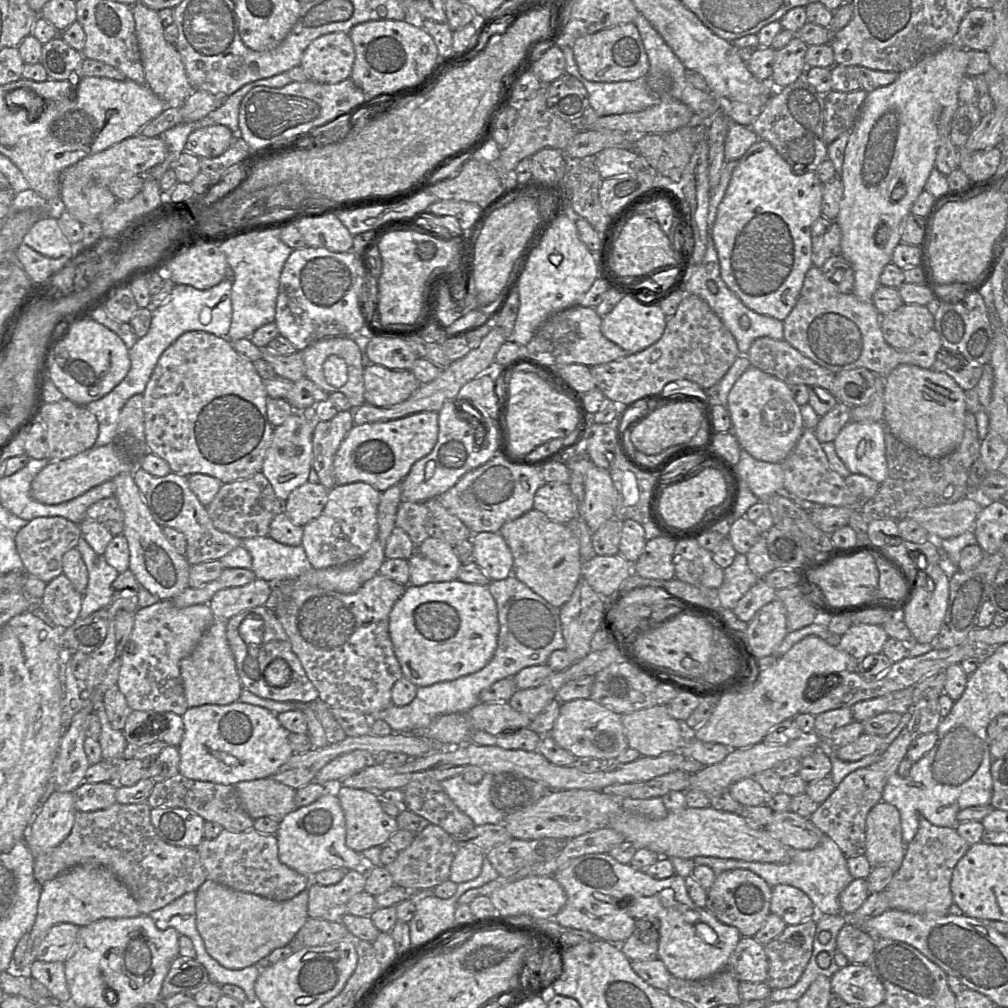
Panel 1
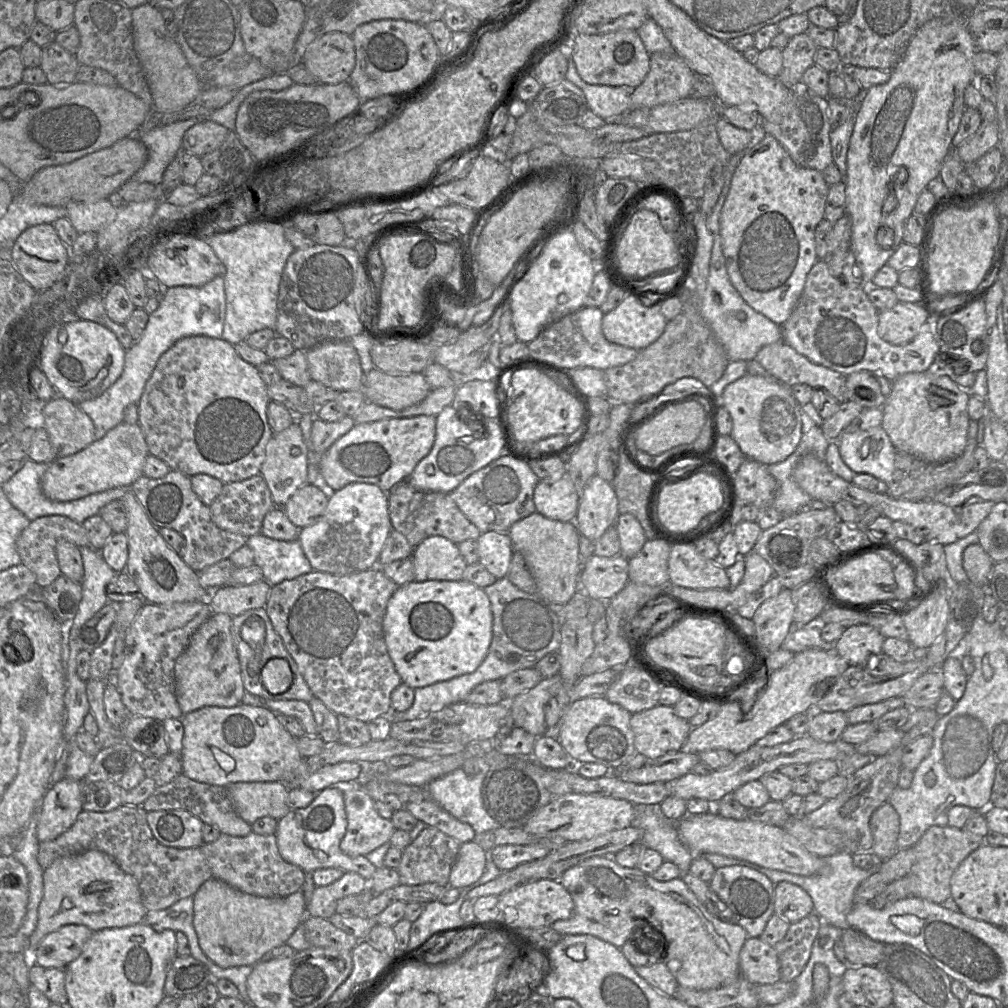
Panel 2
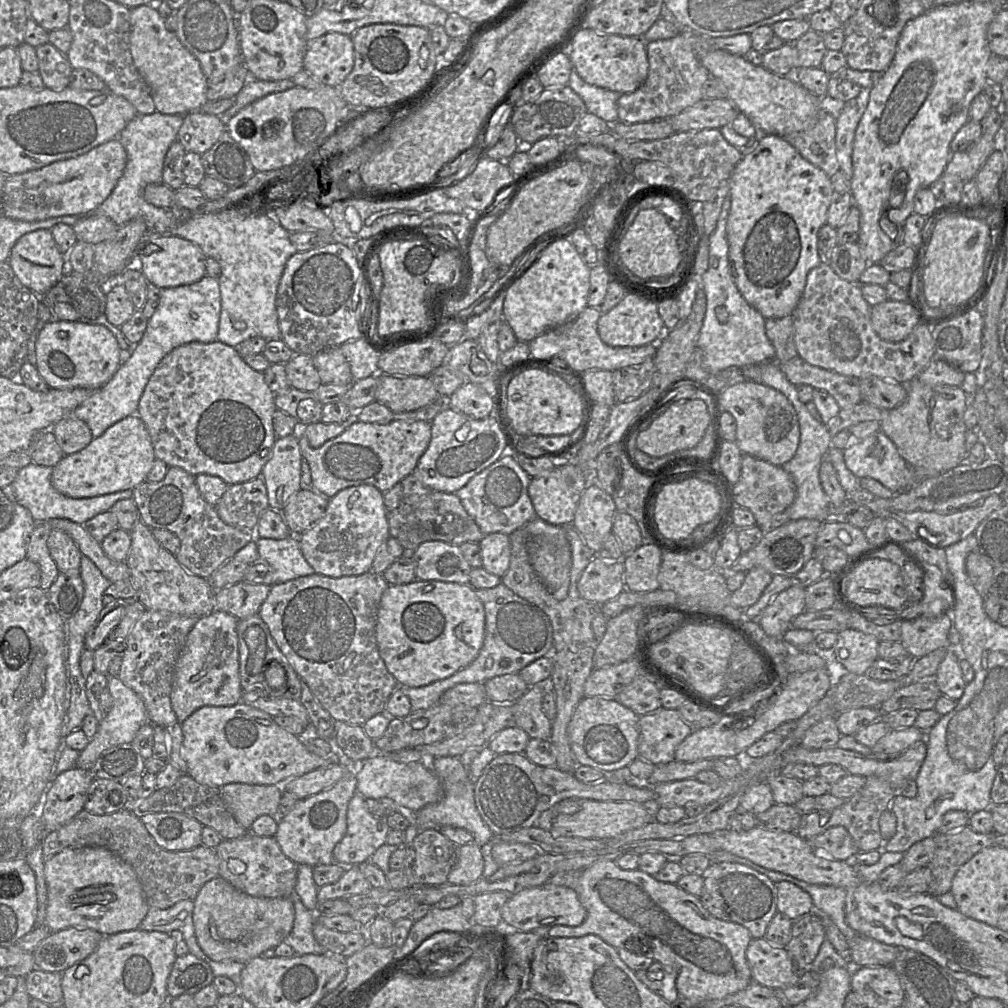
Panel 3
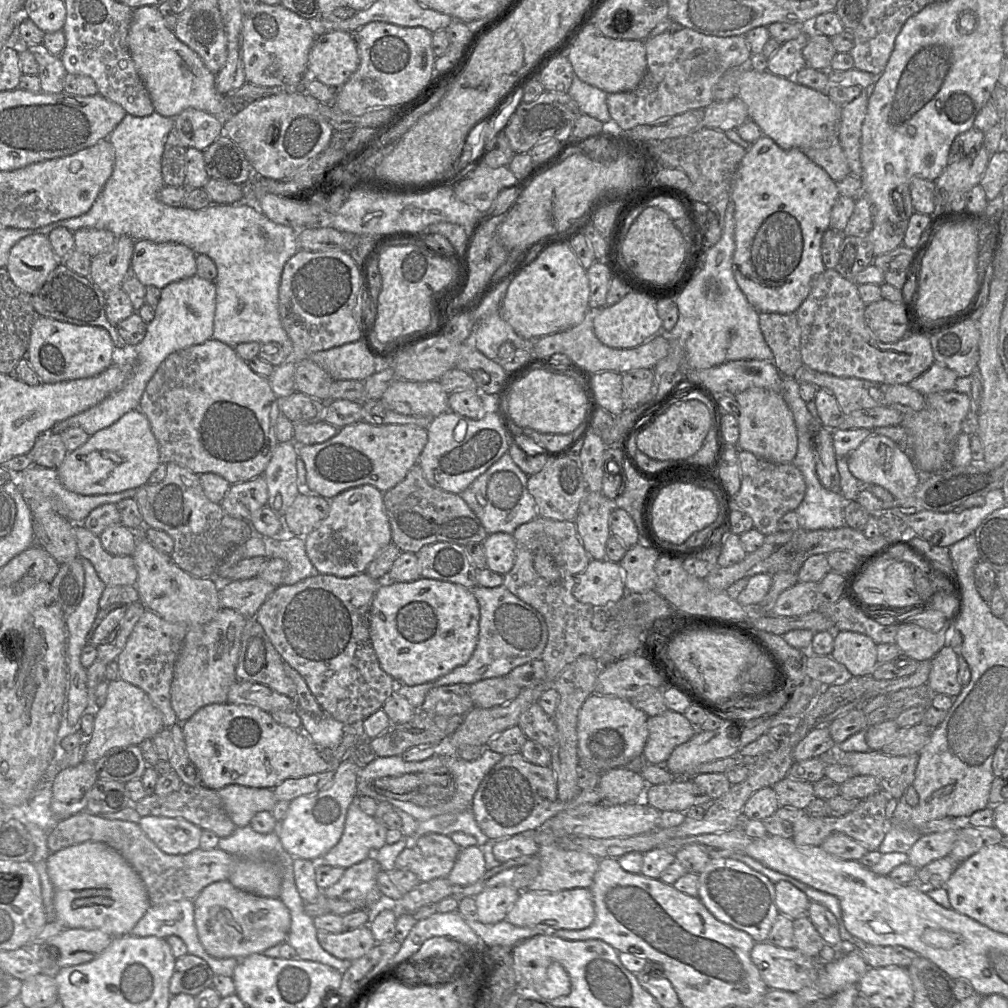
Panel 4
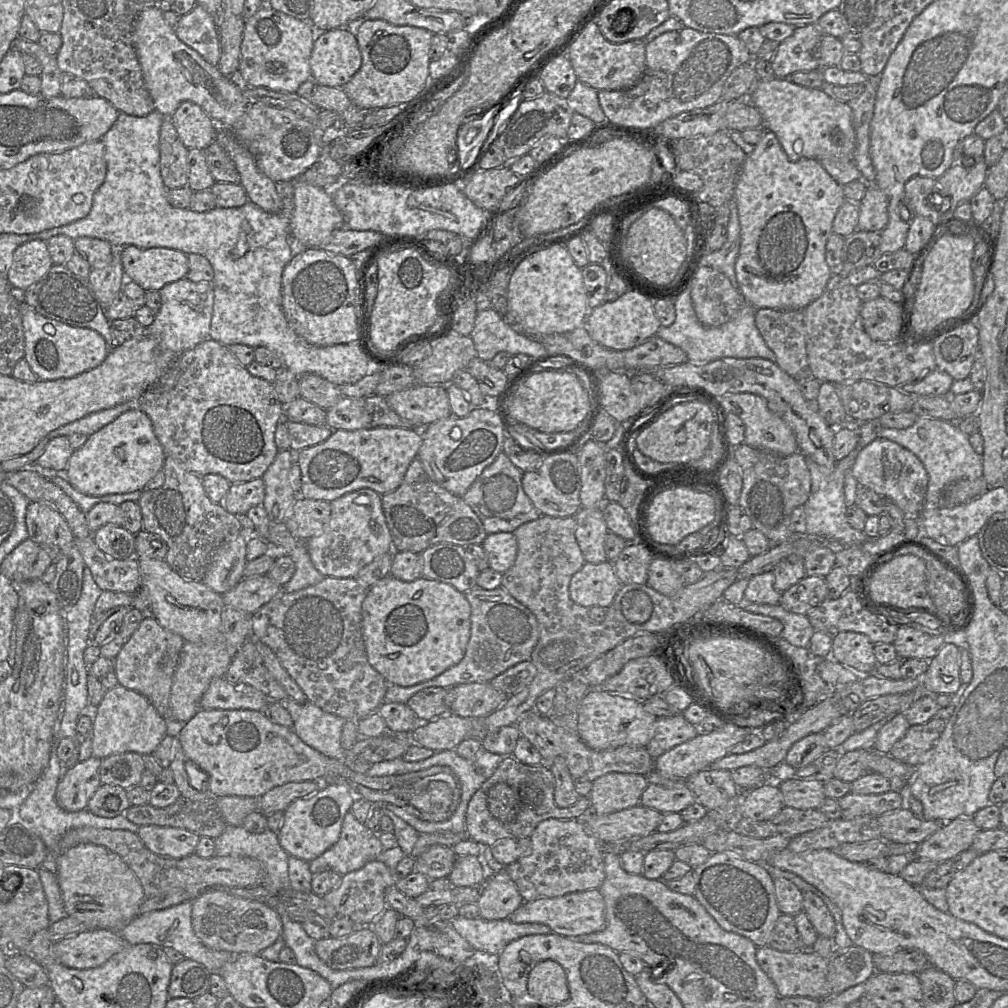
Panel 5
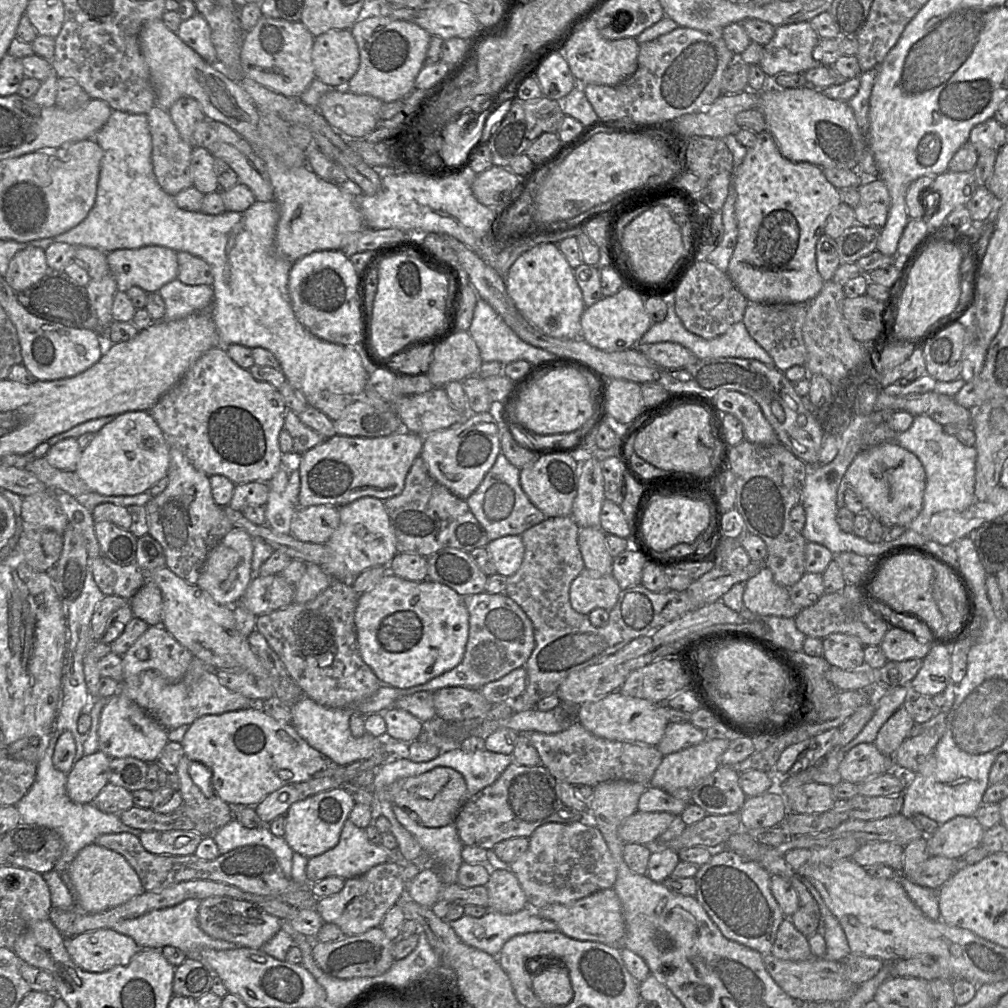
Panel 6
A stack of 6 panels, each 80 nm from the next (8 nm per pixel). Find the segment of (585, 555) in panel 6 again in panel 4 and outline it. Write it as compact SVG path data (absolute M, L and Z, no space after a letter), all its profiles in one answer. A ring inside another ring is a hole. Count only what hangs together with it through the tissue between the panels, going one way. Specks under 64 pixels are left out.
M587 491L574 520L578 536L591 560L606 559L606 543L611 536L609 517L614 500L602 492Z

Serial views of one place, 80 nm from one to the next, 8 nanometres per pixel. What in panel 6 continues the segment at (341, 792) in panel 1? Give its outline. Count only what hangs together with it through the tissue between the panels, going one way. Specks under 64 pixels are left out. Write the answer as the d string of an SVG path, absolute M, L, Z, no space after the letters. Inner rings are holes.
M347 819L342 828L338 844L325 853L308 859L306 866L308 883L314 884L331 876L337 876L343 880L359 877L379 864L390 862L390 852L381 844L370 843L365 830L355 826Z

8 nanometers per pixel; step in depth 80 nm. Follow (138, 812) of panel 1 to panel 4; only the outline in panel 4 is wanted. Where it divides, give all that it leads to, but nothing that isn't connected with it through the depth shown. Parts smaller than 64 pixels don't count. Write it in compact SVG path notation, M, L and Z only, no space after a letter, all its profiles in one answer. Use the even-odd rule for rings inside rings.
M86 810L60 819L47 836L47 845L51 853L84 842L104 843L120 853L142 879L151 905L163 905L184 899L193 900L209 884L228 880L234 867L234 856L219 848L197 848L187 854L167 854L148 838L138 823L109 820Z

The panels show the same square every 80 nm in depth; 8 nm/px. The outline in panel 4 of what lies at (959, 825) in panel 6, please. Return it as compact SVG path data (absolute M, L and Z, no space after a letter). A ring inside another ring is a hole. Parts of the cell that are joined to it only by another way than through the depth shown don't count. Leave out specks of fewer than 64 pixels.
M958 827L941 833L921 835L911 847L908 864L920 869L932 861L950 855L958 834Z

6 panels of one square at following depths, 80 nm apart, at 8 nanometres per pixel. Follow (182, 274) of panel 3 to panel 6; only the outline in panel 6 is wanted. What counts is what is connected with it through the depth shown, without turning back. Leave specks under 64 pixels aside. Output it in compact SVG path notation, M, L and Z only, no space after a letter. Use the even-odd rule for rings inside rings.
M145 246L139 249L115 250L107 254L109 274L118 290L138 286L146 293L158 292L162 286L175 280L178 274L177 252L163 246Z

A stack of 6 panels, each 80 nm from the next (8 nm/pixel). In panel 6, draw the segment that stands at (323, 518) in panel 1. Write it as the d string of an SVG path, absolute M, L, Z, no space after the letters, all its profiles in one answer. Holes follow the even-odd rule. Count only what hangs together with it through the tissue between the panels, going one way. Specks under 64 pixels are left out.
M363 497L339 508L340 524L325 544L331 552L331 560L320 566L332 580L350 582L365 570L388 567L398 554L397 539L385 508L384 501Z

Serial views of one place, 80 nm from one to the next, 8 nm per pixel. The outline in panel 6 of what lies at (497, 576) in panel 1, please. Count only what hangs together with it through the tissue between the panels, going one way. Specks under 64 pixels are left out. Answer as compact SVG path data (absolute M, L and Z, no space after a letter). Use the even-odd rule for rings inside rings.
M507 535L489 541L486 549L497 573L505 577L510 577L519 570L525 553L521 535Z

